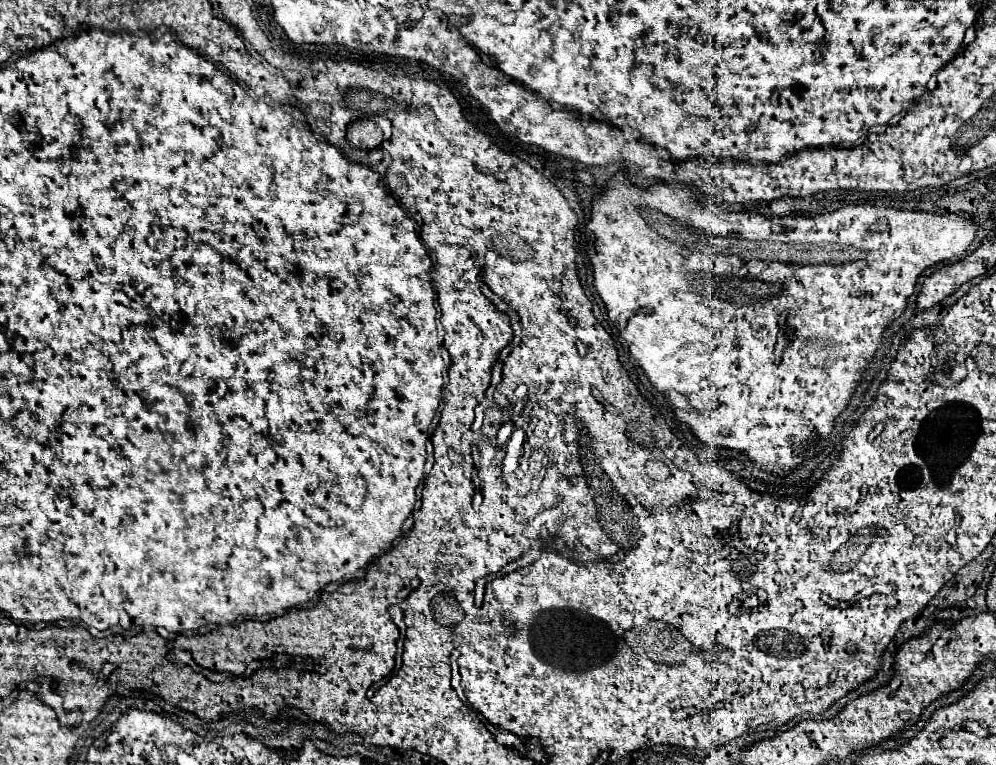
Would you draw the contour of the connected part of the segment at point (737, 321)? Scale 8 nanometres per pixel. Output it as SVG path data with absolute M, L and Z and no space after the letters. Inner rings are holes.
M616 172L606 188L596 194L592 200L592 220L586 226L587 241L595 241L589 250L590 262L594 268L594 288L598 296L604 300L608 318L614 322L621 336L628 344L632 358L640 364L640 368L646 372L648 380L656 390L660 390L671 402L676 418L688 426L688 430L706 442L710 450L729 449L742 452L748 456L750 462L754 462L758 468L762 468L768 474L788 478L790 472L799 466L802 460L794 456L794 448L802 442L810 440L828 440L834 430L834 420L838 418L844 408L848 408L848 402L852 394L856 392L856 386L866 376L866 370L870 362L874 360L876 350L882 342L882 332L890 326L892 314L898 308L908 306L908 296L914 294L918 276L938 264L938 262L950 262L952 258L962 256L980 226L964 218L960 214L928 214L928 212L910 212L910 210L896 210L896 208L872 208L870 204L862 206L846 206L842 210L836 210L832 214L824 216L760 216L760 214L746 214L746 212L728 212L722 206L714 206L714 202L698 202L694 196L694 190L690 192L686 186L672 186L672 184L654 184L646 190L634 186L630 180L626 180L624 172ZM786 312L786 352L782 356L776 356L776 344L778 344L778 332L780 332L779 316Z

